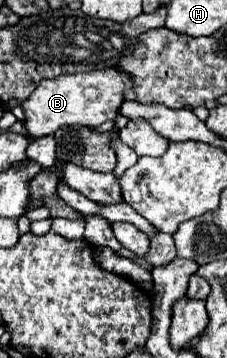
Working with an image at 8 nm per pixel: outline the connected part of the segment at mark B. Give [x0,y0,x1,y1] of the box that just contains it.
[23,67,133,139]

